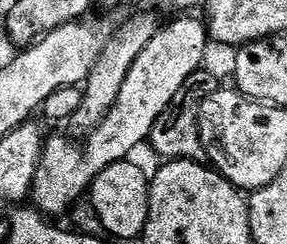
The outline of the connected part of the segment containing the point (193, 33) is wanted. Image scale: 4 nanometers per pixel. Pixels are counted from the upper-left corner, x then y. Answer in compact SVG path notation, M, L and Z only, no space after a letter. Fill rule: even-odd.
M176 19L172 24L161 26L160 32L142 49L142 57L134 61L134 69L130 69L130 77L126 77L126 85L122 85L122 93L118 93L118 101L110 109L107 116L97 127L91 128L87 132L88 140L84 143L84 148L80 148L72 139L67 139L64 135L50 134L43 140L44 151L40 154L40 164L36 170L36 176L32 181L30 203L35 210L45 217L60 215L69 209L77 206L80 199L85 198L86 192L91 188L92 182L110 165L127 160L130 149L134 145L145 142L151 136L154 129L154 121L162 117L162 113L174 101L178 89L193 75L194 72L201 70L204 59L204 50L210 47L210 36L207 26L196 19Z

